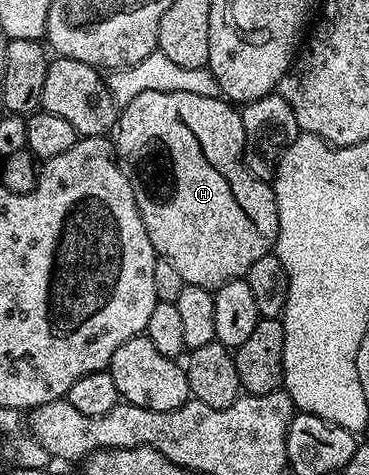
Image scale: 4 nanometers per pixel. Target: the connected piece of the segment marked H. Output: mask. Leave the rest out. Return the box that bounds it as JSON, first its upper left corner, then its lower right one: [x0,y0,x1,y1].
[113,92,279,292]

